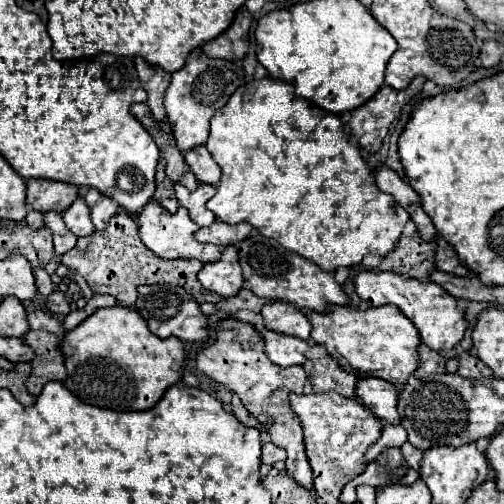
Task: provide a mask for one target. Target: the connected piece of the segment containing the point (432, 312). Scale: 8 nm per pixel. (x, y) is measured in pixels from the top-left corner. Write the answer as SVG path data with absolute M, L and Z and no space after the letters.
M362 271L356 277L356 293L362 301L370 303L372 307L378 305L396 305L420 331L422 343L436 351L448 351L458 345L464 337L468 321L464 311L458 311L456 299L448 295L440 285L432 281L418 281L410 277L402 277L396 273L382 273L382 271Z

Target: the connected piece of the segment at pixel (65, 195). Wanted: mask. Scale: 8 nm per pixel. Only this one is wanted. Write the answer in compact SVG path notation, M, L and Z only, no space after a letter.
M30 179L28 181L28 205L34 211L66 211L78 197L78 187L70 183L56 183L48 179Z

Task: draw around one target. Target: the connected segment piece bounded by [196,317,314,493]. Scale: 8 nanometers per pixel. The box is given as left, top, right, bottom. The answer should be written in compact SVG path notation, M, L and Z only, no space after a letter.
M224 319L224 321L220 321L218 323L218 327L216 327L216 341L212 343L212 345L208 345L208 347L204 347L204 349L200 349L198 351L198 357L196 357L196 367L198 367L198 371L200 373L204 373L204 375L208 375L208 377L212 377L214 381L218 381L218 383L222 383L222 385L226 385L230 391L234 391L234 393L238 393L238 397L242 399L242 403L244 403L244 407L258 419L258 421L268 421L268 419L272 419L272 423L268 425L268 433L270 433L270 437L272 437L272 443L274 445L278 445L278 447L282 447L282 449L286 449L286 453L288 453L288 459L286 459L286 473L290 473L300 485L306 485L306 489L310 489L312 493L314 493L314 489L312 489L312 473L310 473L310 463L306 461L306 453L304 453L304 449L302 449L302 427L300 427L300 421L298 421L298 417L296 417L296 413L290 409L290 403L288 403L288 395L290 393L302 393L302 389L304 389L304 383L306 383L306 373L304 373L304 369L300 367L300 365L296 365L296 367L280 367L280 365L274 365L274 363L270 363L268 361L268 357L264 355L264 341L260 339L260 333L252 327L252 325L248 325L248 323L242 323L242 321L236 321L236 319Z

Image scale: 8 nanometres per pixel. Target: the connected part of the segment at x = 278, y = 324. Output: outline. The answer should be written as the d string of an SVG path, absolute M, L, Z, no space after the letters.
M272 301L262 307L264 325L284 335L310 339L310 323L306 315L286 301Z

